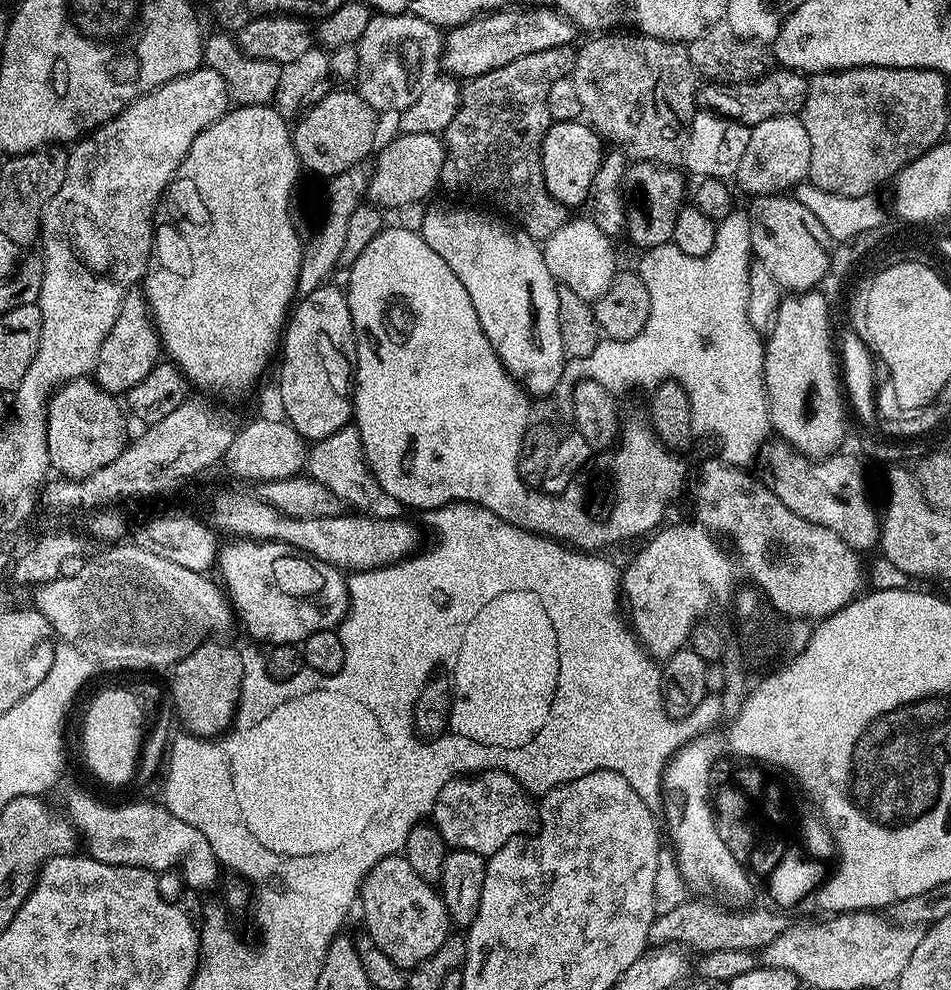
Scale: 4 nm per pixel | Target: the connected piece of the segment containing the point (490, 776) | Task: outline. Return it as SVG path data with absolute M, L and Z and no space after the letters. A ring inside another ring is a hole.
M491 768L485 772L458 776L455 780L446 782L446 786L442 786L442 790L434 802L430 820L442 834L449 849L470 850L474 854L487 858L498 850L502 850L502 846L506 846L506 842L510 842L510 838L527 833L533 827L534 800L510 774L497 768Z

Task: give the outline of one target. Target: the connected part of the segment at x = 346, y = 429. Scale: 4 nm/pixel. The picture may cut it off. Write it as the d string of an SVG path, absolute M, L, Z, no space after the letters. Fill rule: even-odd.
M349 422L346 426L342 426L342 430L334 430L334 434L330 434L330 438L325 440L317 440L307 449L306 452L306 472L315 478L322 486L326 486L345 505L352 504L357 513L371 517L373 520L399 520L405 515L406 509L404 505L398 502L398 498L394 498L391 494L386 494L386 490L382 490L382 486L374 477L371 470L368 469L368 463L364 461L364 447L360 441L360 435L356 429L355 423Z

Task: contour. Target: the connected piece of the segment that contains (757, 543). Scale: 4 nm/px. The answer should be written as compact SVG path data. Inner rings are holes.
M719 458L705 459L700 464L700 477L696 480L696 489L692 492L692 516L696 520L688 520L685 524L672 524L661 527L659 530L653 531L651 535L643 541L644 545L636 552L636 557L629 562L628 565L623 565L622 579L620 581L620 590L622 593L622 604L626 609L626 620L632 630L632 635L636 637L638 643L644 647L644 651L649 657L655 658L657 661L663 662L669 656L674 655L685 647L692 639L692 630L697 624L701 623L702 618L708 612L708 596L712 600L726 601L736 592L738 583L736 579L740 575L744 575L749 585L755 586L763 593L763 599L773 604L775 611L781 617L797 616L800 620L812 620L811 622L819 622L825 616L833 616L838 610L842 610L861 595L866 588L866 564L863 564L861 553L853 550L849 544L842 542L842 538L838 538L838 534L834 534L834 530L826 530L826 526L818 526L814 522L810 522L806 518L798 518L798 514L794 514L794 510L786 510L786 506L782 506L782 502L778 502L778 498L768 487L767 483L755 480L752 476L747 476L749 473L743 468L733 468L730 464L725 464ZM716 536L725 536L730 543L736 547L736 556L731 556L722 545L716 541Z

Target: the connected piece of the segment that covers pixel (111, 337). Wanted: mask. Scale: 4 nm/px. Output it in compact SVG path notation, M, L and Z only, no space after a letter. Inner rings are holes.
M130 290L118 310L118 318L114 318L114 326L110 326L110 334L106 334L106 342L102 342L102 350L98 350L98 362L94 379L102 390L113 394L126 394L158 363L162 356L160 334L152 318L147 299L140 290Z

